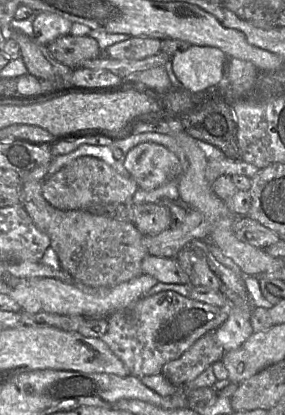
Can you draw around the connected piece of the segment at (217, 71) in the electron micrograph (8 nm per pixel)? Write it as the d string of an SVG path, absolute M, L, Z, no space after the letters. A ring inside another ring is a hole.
M195 44L171 57L176 77L192 93L203 93L223 85L226 58L227 55L217 47Z

